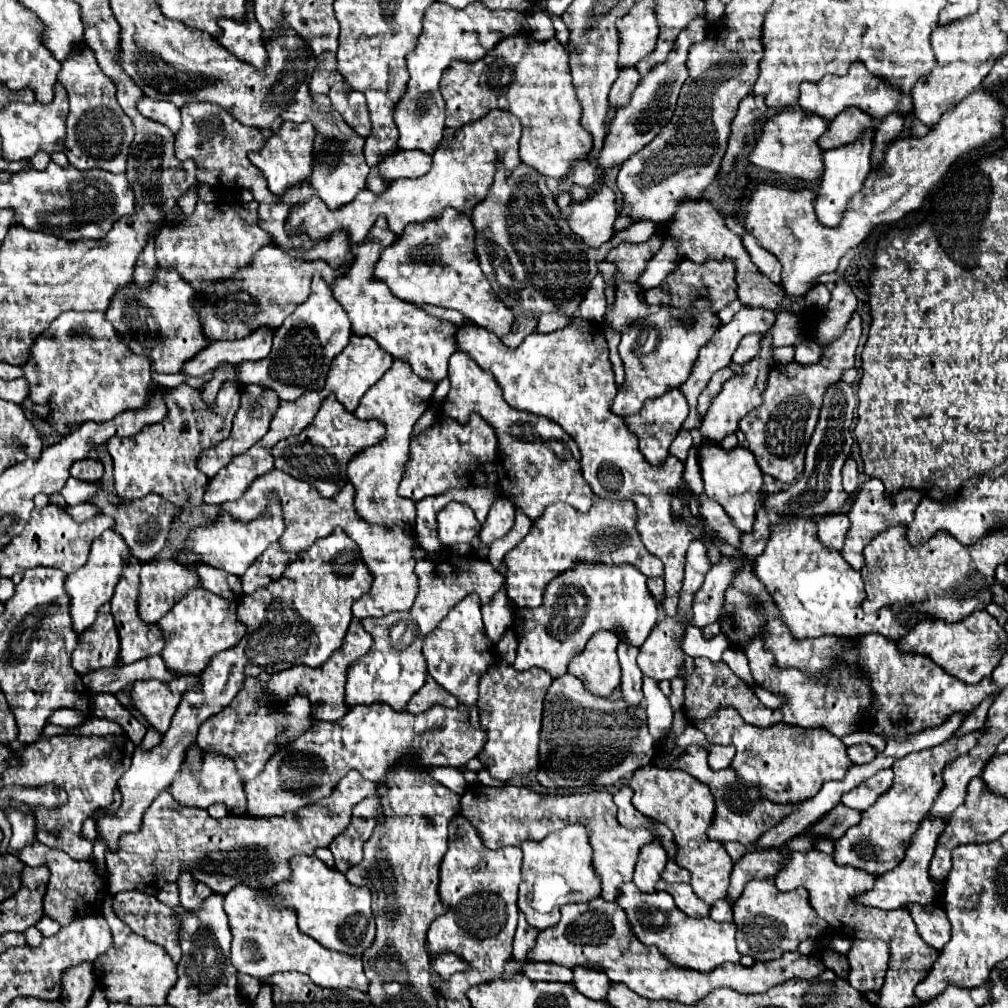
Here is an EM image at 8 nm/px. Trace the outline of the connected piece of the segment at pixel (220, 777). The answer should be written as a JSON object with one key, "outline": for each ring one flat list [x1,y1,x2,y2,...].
{"outline":[[202,752,202,770,198,774,188,772,186,768,182,768,180,774,176,774,174,782,172,782,172,796,176,802,186,804,186,806,198,806,198,808,208,808,210,804,222,802,224,806,228,806,228,812,234,816,246,816,246,794,242,790,242,778,238,778,238,772,234,770,234,762,232,758,222,758,220,754,206,754]]}

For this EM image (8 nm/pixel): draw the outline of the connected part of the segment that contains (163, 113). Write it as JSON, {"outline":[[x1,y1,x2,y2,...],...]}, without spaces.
{"outline":[[142,98,142,100,138,100,138,112,142,112,142,116,146,116,146,118,152,118,154,122,164,124,166,128,170,128,172,134,178,132,180,108,174,106,172,102,160,102,160,100,152,100,152,98]]}

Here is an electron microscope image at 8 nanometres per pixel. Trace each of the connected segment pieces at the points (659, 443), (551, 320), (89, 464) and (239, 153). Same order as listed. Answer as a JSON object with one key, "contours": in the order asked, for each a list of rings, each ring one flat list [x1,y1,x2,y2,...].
{"contours":[[[670,390,662,398,648,400,646,406,642,406,642,410,638,414,630,414,624,420,626,420,628,428,640,438,640,452,644,454,644,458,650,464,662,464,668,456,668,448,670,448,672,440,678,436,682,422,686,420,686,414,688,414,688,402,686,402,684,394,680,390]],[[550,312,550,314,544,314,542,320,538,322,538,332,548,334,548,332,554,332,558,328,564,328,566,324,568,324,568,320,564,316,560,316,558,312]],[[92,458,78,460,70,468,70,474,72,474,72,478,78,478,82,482,100,482,100,478,102,478,102,462,92,460]],[[190,102,186,108,182,108,182,128,176,134,176,156,180,160,192,158,198,168,198,182,208,184,214,190,234,190,240,180,240,190,250,190,254,200,260,204,260,226,272,236,276,246,286,250,302,250,302,258,306,260,324,260,330,266,342,266,342,262,346,262,346,258,350,258,352,254,352,244,346,238,346,230,338,230,338,234,332,234,322,242,310,240,306,232,298,232,292,236,286,232,286,220,290,210,294,206,300,206,302,202,308,202,312,198,312,190,308,182,302,182,302,186,288,189,286,194,282,194,282,198,274,198,274,194,270,194,266,186,266,180,262,178,262,172,258,172,256,166,252,166,252,162,248,160,248,152,262,148,264,142,266,138,258,128,248,128,240,122,234,122,234,118,230,118,230,114,226,114,226,110,222,110,220,106,214,106,210,102]]]}

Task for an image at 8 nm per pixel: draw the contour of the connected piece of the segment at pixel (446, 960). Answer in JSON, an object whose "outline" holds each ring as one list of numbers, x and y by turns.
{"outline":[[446,952,446,954,438,954,438,958,432,960,432,970,440,976,440,980,446,980,450,978,450,974,466,970,466,962,462,962,458,954]]}

